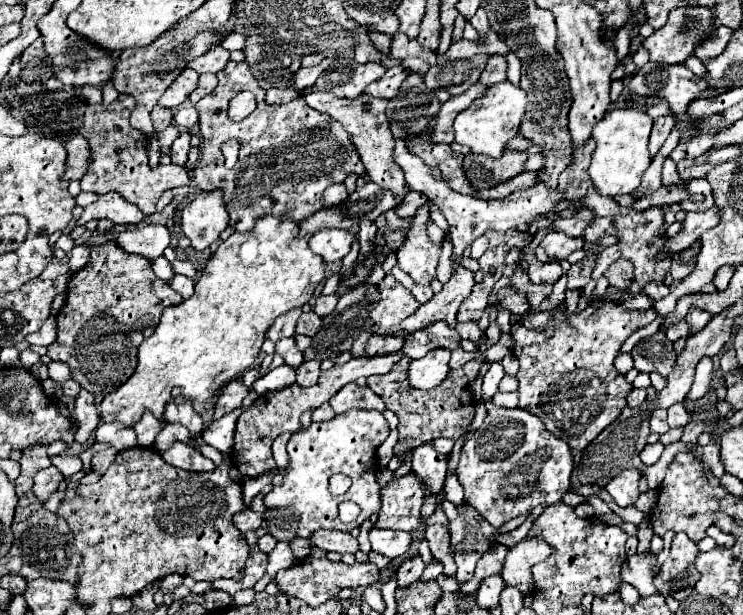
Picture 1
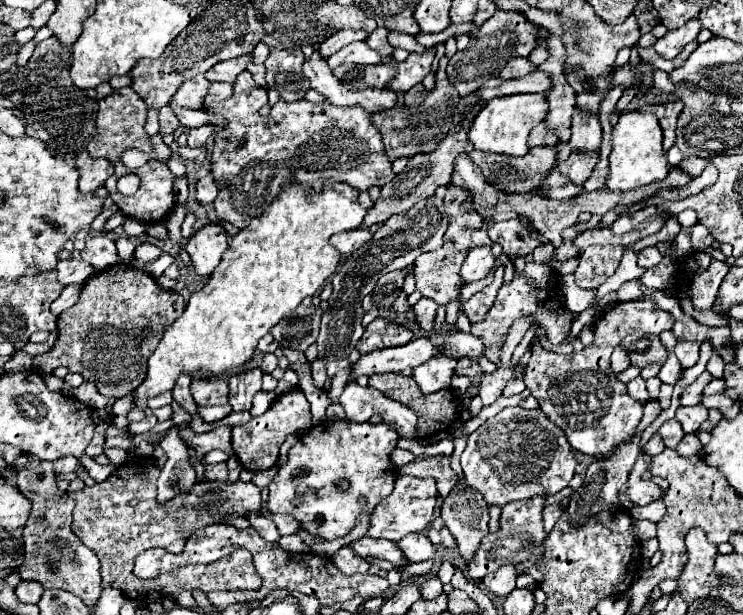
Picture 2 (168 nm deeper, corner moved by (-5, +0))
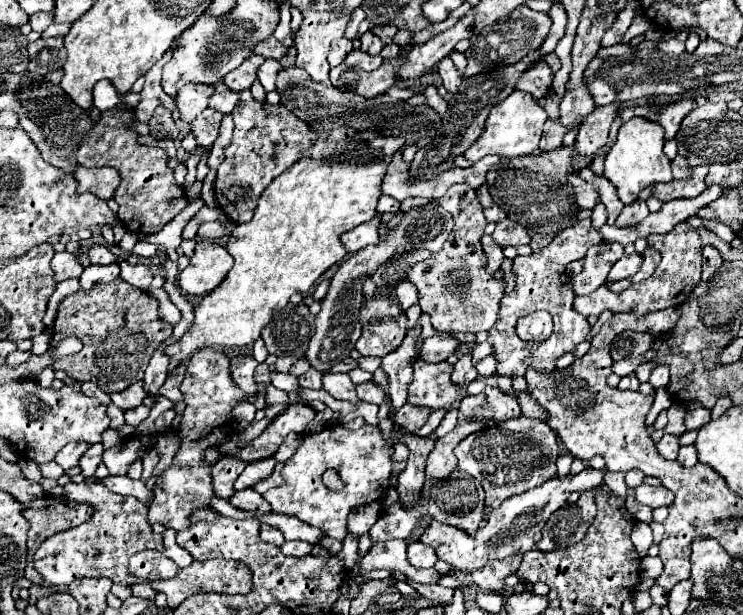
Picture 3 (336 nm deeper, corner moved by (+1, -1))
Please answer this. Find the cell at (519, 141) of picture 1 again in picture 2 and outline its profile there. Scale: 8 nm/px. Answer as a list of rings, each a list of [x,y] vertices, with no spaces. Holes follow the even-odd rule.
[[[543,124],[535,126],[535,128],[531,130],[531,134],[529,134],[529,146],[555,146],[555,144],[557,144],[557,138],[551,136],[551,134],[543,128]]]

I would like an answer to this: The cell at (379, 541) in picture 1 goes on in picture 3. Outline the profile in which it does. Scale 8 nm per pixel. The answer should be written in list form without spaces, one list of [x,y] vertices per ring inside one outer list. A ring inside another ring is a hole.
[[[413,541],[413,543],[409,545],[407,557],[409,557],[409,563],[411,563],[413,567],[419,567],[419,569],[421,569],[421,567],[423,567],[423,569],[429,569],[429,567],[433,567],[433,565],[437,563],[437,555],[435,555],[433,547],[423,545],[423,543],[419,543],[419,541]]]

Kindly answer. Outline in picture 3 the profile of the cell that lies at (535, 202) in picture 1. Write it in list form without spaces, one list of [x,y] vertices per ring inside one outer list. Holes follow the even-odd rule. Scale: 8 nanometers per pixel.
[[[619,103],[595,107],[595,111],[589,117],[585,117],[585,121],[579,127],[575,149],[579,153],[589,153],[589,157],[595,157],[595,151],[607,143],[609,127],[617,117],[617,113],[619,113]]]

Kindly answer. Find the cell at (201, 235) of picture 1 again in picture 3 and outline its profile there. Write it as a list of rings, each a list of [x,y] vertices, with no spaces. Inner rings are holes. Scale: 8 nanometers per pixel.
[[[197,243],[195,255],[187,269],[179,273],[179,287],[183,293],[193,297],[209,295],[225,279],[233,267],[233,257],[227,249],[211,243]]]

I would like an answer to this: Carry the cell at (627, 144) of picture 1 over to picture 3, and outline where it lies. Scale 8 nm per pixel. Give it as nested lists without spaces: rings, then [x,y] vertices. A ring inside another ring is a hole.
[[[633,117],[621,125],[615,145],[605,157],[605,177],[617,187],[619,199],[623,203],[637,201],[639,193],[649,187],[651,183],[667,183],[673,179],[671,175],[671,161],[663,153],[665,131],[661,125],[647,121],[643,117]]]

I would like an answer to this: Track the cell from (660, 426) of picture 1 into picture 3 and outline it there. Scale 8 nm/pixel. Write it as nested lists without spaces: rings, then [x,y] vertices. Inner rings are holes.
[[[663,435],[663,439],[655,447],[657,447],[659,455],[663,455],[665,459],[677,459],[679,437],[675,437],[675,435]]]

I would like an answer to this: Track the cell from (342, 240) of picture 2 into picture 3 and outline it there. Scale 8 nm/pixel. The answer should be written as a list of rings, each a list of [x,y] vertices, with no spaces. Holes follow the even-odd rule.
[[[375,215],[371,221],[361,223],[359,227],[355,227],[355,229],[341,235],[341,239],[343,239],[341,243],[349,249],[349,255],[353,255],[353,253],[357,253],[357,251],[361,251],[369,245],[379,243],[379,233],[377,233],[379,223],[381,223],[381,217]]]

